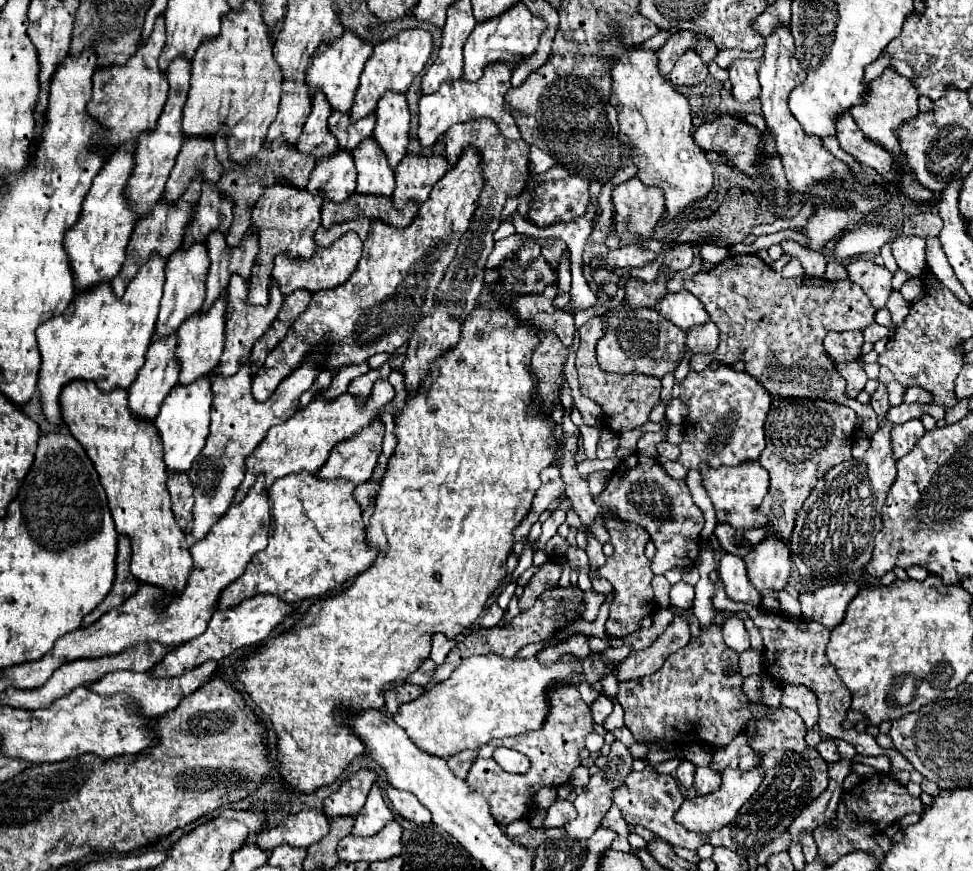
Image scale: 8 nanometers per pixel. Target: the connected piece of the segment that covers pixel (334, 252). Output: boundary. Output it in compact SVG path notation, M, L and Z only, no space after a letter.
M348 231L346 235L342 235L340 239L336 239L336 243L332 243L326 249L316 251L316 255L312 255L310 259L300 259L300 257L292 257L288 253L280 253L274 259L274 269L272 269L272 277L278 279L280 291L284 295L290 295L294 289L308 289L308 291L320 291L320 289L332 289L342 285L356 269L358 261L360 261L360 253L362 253L362 241L358 237L356 231Z

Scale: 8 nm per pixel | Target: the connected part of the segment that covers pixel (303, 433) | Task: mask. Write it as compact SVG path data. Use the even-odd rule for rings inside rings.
M380 379L374 383L372 393L366 399L352 397L350 393L344 393L332 401L318 397L308 407L298 409L286 423L274 425L268 431L268 435L264 437L264 441L246 457L246 475L234 495L234 505L246 497L248 489L256 483L258 475L262 475L262 473L266 477L266 487L270 487L274 483L274 479L286 477L290 473L300 473L300 471L308 471L312 475L318 473L318 469L326 463L330 449L338 441L350 439L350 435L354 435L358 429L366 427L374 417L380 415L380 409L386 403L390 403L392 399L394 399L392 385L388 383L388 379Z

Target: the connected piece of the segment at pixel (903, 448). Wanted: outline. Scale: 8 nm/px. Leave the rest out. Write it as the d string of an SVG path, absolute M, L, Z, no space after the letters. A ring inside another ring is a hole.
M910 419L902 425L894 425L892 427L892 453L894 459L904 457L914 445L916 441L922 437L924 427L920 423L920 419Z

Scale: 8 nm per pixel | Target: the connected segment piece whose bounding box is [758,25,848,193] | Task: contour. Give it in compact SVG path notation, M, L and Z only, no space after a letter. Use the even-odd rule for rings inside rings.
M780 25L776 27L764 41L764 61L758 67L758 77L760 77L760 103L764 111L764 119L768 125L768 133L772 133L776 141L776 151L782 159L788 183L794 191L800 193L810 193L810 185L814 181L824 181L824 179L834 179L834 177L846 177L848 165L836 159L826 147L820 143L816 135L808 135L802 131L800 123L796 123L796 117L788 111L788 95L790 91L804 81L804 67L798 63L794 55L794 39L788 27Z

